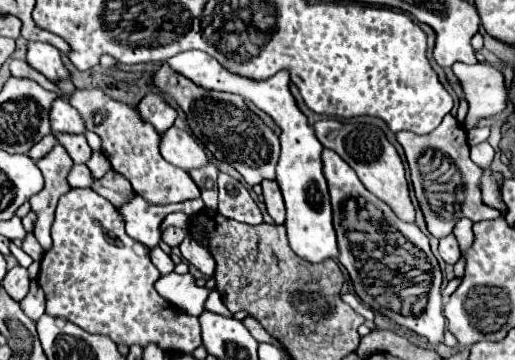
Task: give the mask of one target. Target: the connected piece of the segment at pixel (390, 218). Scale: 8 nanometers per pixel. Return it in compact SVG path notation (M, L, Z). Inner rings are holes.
M324 148L322 160L332 198L334 230L340 250L338 262L348 270L358 298L396 324L424 336L430 344L442 342L446 330L446 318L442 314L442 271L430 252L428 236L420 232L416 224L400 220L390 206L368 192L356 172L336 152ZM382 236L396 236L400 242L396 242L394 248L384 250L384 246L380 246L374 250L374 240L380 240ZM396 256L400 256L398 266Z

